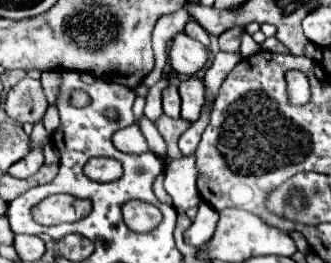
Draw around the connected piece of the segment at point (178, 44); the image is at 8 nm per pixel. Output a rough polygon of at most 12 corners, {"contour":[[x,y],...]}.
{"contour":[[185,33],[173,39],[173,71],[191,77],[205,67],[207,49]]}

